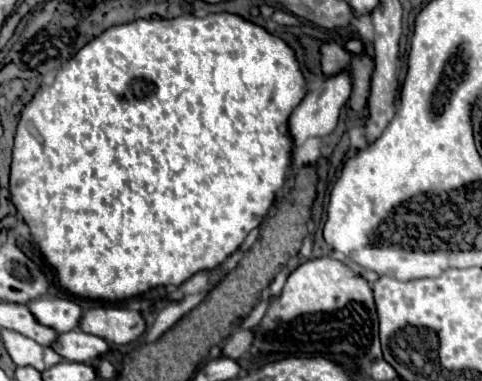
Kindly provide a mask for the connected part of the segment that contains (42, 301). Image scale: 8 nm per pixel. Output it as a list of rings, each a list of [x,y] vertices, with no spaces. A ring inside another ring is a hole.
[[[41,296],[39,300],[31,300],[31,304],[27,304],[31,314],[35,316],[35,320],[39,320],[39,324],[55,328],[55,332],[69,332],[75,330],[79,326],[81,314],[83,310],[67,300],[67,298],[47,298]]]

